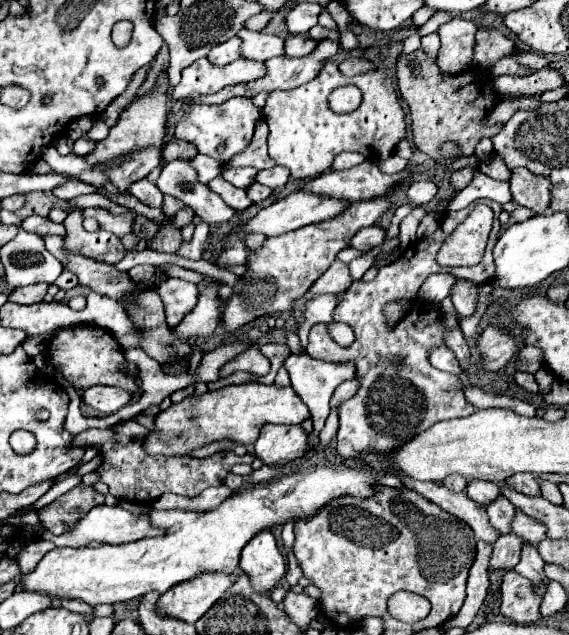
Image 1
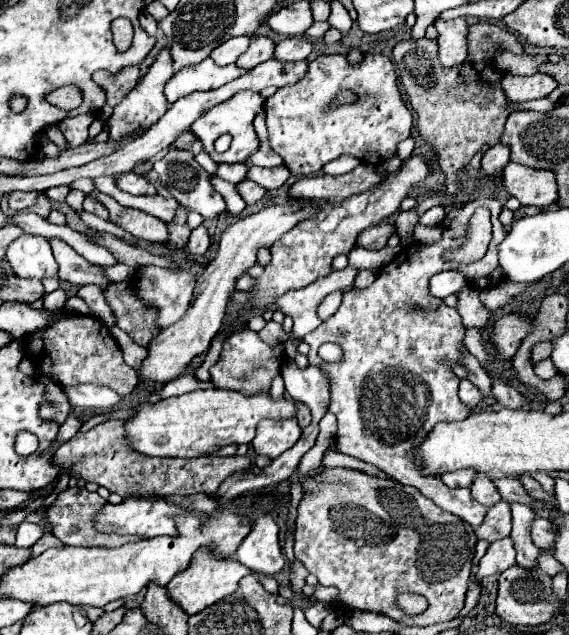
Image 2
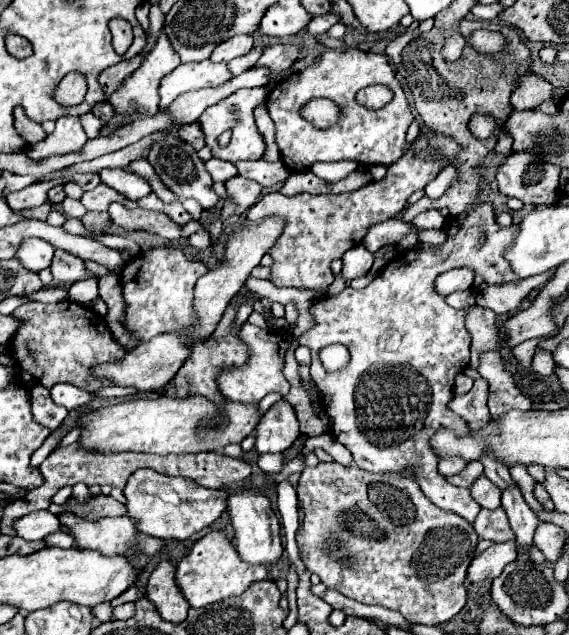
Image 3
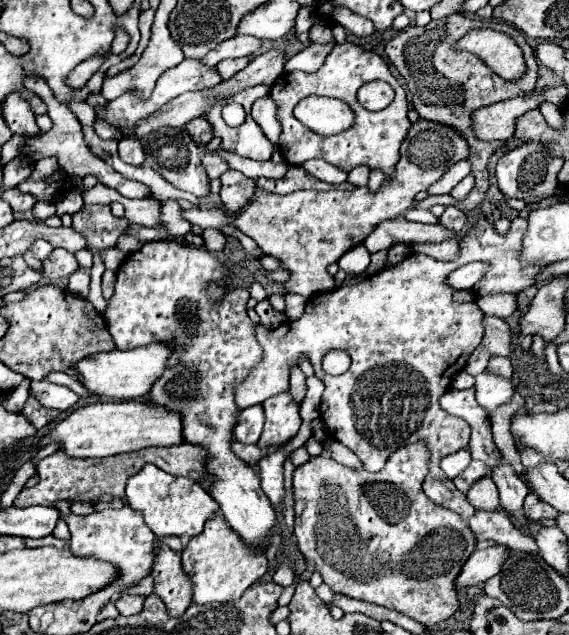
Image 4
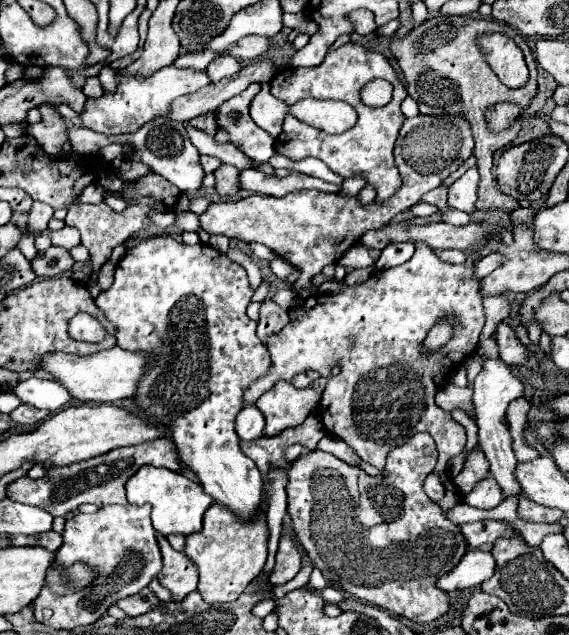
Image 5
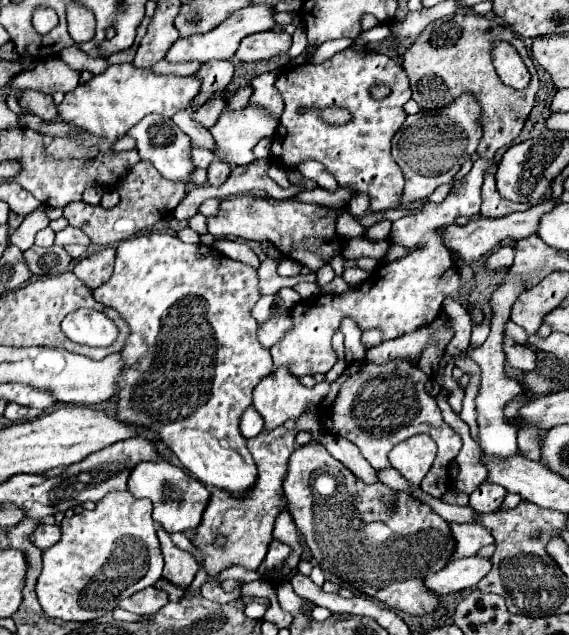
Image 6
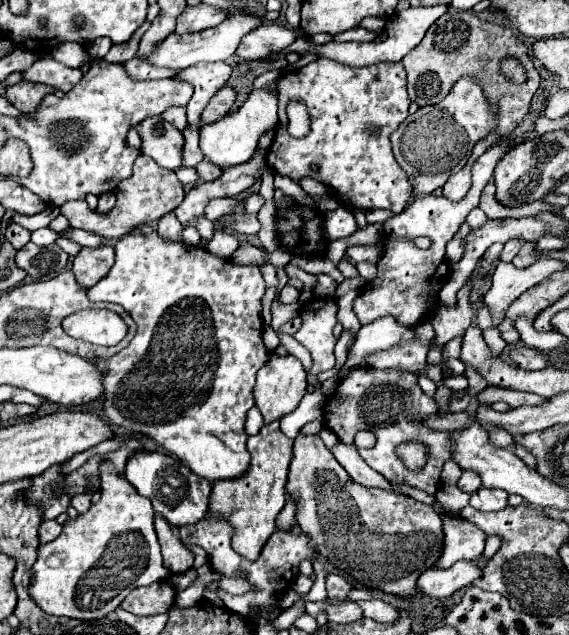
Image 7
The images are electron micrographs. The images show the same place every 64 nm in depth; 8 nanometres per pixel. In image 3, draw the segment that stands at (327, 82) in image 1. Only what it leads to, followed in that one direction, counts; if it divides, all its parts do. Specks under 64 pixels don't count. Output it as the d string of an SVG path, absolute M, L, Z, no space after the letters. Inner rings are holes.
M348 48L344 52L326 50L318 56L318 62L312 68L306 68L288 80L280 82L266 100L268 114L276 128L276 144L282 154L282 162L292 172L306 172L316 162L336 162L336 160L356 160L358 164L372 166L394 164L402 152L406 142L408 126L412 124L414 116L410 112L408 100L402 92L400 82L384 54L362 52L356 48ZM370 84L384 84L392 90L394 98L378 108L370 110L356 102L356 92L370 86ZM312 98L328 98L338 104L340 120L330 128L316 128L312 122L304 120L300 114L302 106Z

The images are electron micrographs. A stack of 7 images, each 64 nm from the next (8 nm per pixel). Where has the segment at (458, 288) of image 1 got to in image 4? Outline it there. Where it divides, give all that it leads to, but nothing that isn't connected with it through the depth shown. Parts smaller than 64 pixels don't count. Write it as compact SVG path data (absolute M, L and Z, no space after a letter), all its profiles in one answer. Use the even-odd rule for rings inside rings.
M484 316L482 328L484 328L484 336L466 364L466 372L472 376L478 376L482 372L482 366L486 366L490 356L510 358L512 354L512 332L504 320L496 316Z

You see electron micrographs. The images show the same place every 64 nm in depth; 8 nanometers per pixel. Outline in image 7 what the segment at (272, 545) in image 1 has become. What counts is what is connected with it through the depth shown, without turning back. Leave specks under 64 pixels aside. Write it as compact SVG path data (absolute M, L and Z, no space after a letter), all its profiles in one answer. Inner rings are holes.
M156 232L150 234L126 234L122 236L116 246L116 262L112 266L112 270L108 272L106 278L102 278L96 286L88 288L88 298L92 302L112 302L112 304L120 304L136 322L136 336L132 338L130 346L126 346L122 352L118 352L112 358L100 358L94 360L98 366L106 368L108 374L104 376L104 410L106 410L106 418L114 424L114 426L122 426L126 430L134 430L140 432L148 438L154 438L158 444L162 444L168 452L172 452L180 462L184 462L188 468L192 468L192 472L208 482L216 482L216 480L236 480L240 476L244 476L250 468L250 454L246 450L246 432L244 432L244 420L246 420L246 412L254 406L254 384L256 384L256 372L268 364L270 352L264 346L260 334L262 334L262 320L260 320L260 300L264 296L264 280L262 274L258 270L258 266L244 266L244 264L234 264L232 260L224 260L220 256L210 254L208 250L200 248L200 246L186 246L182 242L174 242L174 240L162 240Z

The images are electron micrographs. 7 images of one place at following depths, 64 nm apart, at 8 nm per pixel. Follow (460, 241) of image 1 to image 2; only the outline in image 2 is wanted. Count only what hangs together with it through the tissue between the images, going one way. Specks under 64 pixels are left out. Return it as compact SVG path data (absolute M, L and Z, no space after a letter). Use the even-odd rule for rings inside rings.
M485 207L478 208L469 222L466 230L466 240L462 246L444 252L446 262L454 264L470 264L480 260L486 254L486 248L492 238L492 224L490 212Z

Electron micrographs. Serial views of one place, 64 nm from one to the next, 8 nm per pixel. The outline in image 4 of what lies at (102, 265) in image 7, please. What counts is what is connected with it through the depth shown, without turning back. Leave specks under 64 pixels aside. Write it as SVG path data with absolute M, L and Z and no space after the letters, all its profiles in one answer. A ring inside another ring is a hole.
M106 270L104 276L102 276L102 294L104 294L106 300L110 300L112 294L114 294L114 282L116 282L116 272Z

